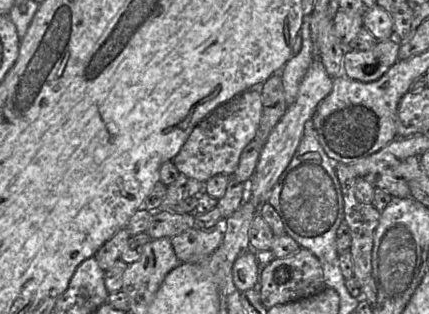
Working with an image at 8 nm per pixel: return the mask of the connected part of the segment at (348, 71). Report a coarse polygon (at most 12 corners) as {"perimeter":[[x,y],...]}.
{"perimeter":[[377,41],[369,51],[346,51],[344,74],[378,80],[398,61],[399,46]]}

